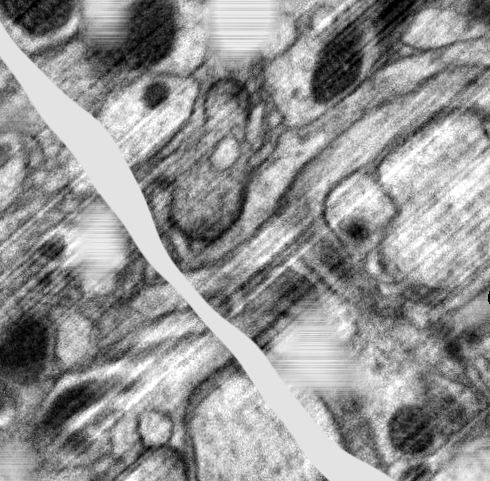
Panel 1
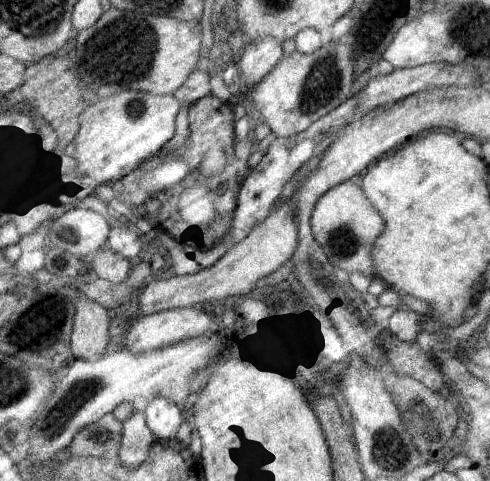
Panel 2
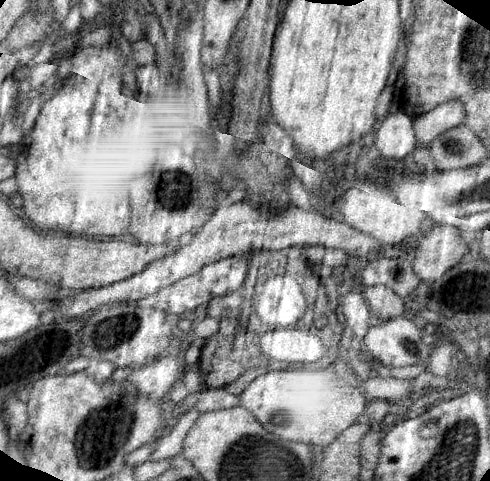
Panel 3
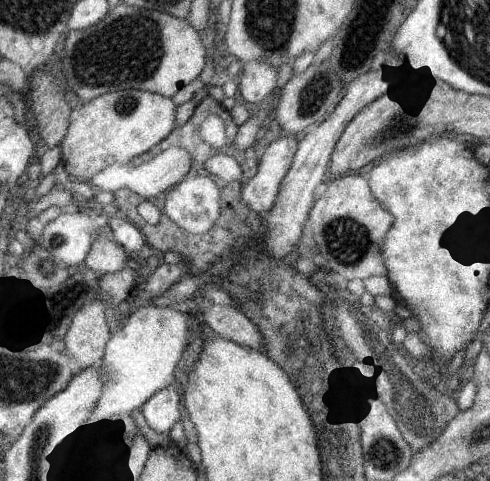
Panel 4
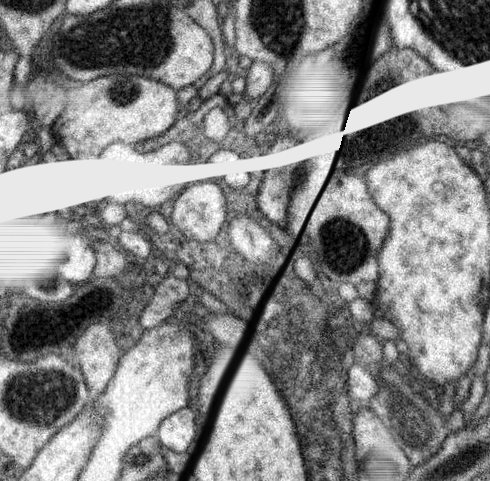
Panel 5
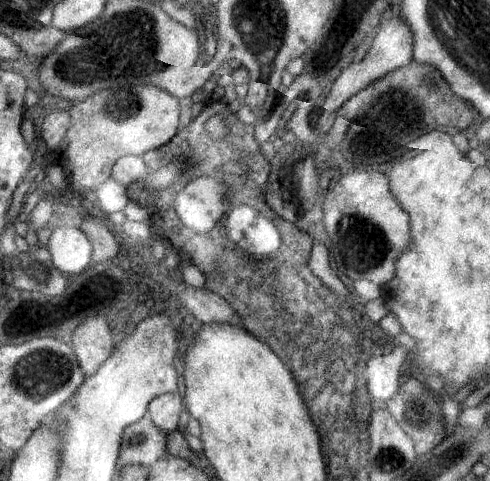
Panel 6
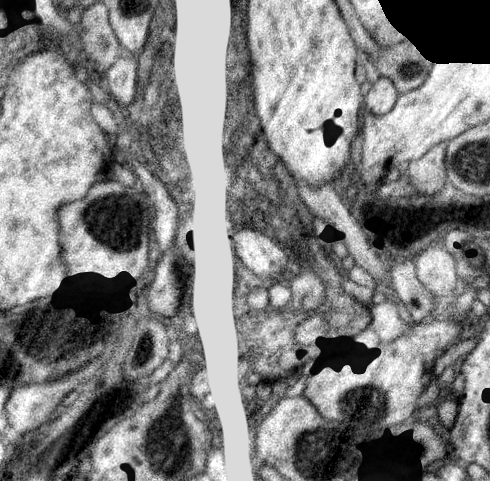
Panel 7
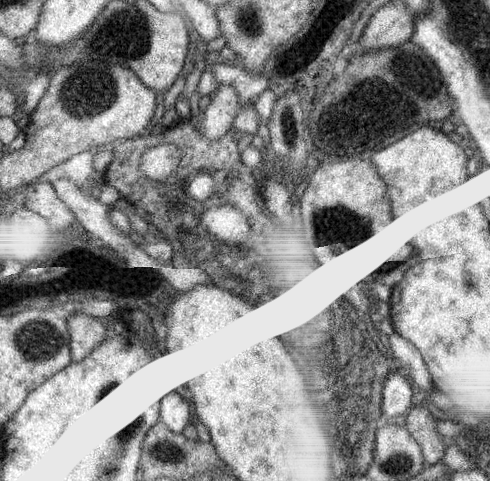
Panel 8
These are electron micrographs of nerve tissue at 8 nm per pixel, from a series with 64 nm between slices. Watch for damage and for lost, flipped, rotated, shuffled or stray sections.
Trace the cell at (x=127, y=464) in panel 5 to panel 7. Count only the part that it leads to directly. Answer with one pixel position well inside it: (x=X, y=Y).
(x=408, y=63)

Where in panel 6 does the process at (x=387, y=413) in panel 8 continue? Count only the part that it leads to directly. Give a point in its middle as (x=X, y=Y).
(x=384, y=369)

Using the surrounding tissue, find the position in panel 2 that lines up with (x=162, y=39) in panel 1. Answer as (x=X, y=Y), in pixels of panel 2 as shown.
(x=140, y=58)

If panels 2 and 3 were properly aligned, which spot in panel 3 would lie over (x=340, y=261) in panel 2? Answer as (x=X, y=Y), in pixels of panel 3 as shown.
(x=190, y=175)

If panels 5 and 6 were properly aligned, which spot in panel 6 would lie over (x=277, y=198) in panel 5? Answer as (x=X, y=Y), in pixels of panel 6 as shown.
(x=279, y=192)

